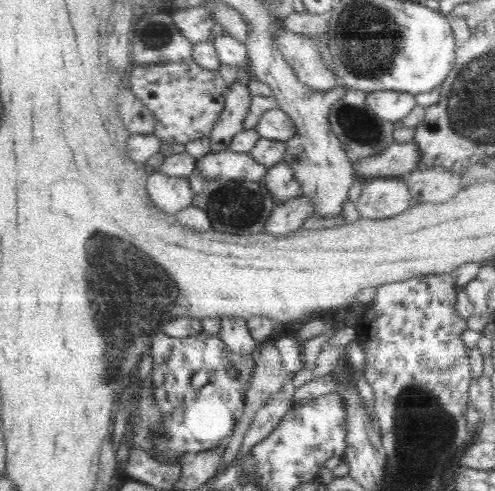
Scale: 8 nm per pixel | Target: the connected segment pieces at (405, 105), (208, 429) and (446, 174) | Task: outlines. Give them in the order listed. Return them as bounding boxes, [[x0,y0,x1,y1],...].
[[366,90,417,123],[151,331,256,460],[402,167,463,203]]

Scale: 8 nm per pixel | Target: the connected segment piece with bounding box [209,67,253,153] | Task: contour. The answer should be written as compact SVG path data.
M246 68L236 69L238 78L234 84L229 85L229 92L225 97L225 108L218 120L217 126L211 131L209 139L211 141L211 151L222 152L230 148L232 138L242 132L242 124L250 104L252 94L248 89L249 82L252 80L250 72Z

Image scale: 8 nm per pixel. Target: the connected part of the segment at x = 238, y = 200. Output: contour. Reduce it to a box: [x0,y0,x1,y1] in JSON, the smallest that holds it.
[187,168,277,234]

